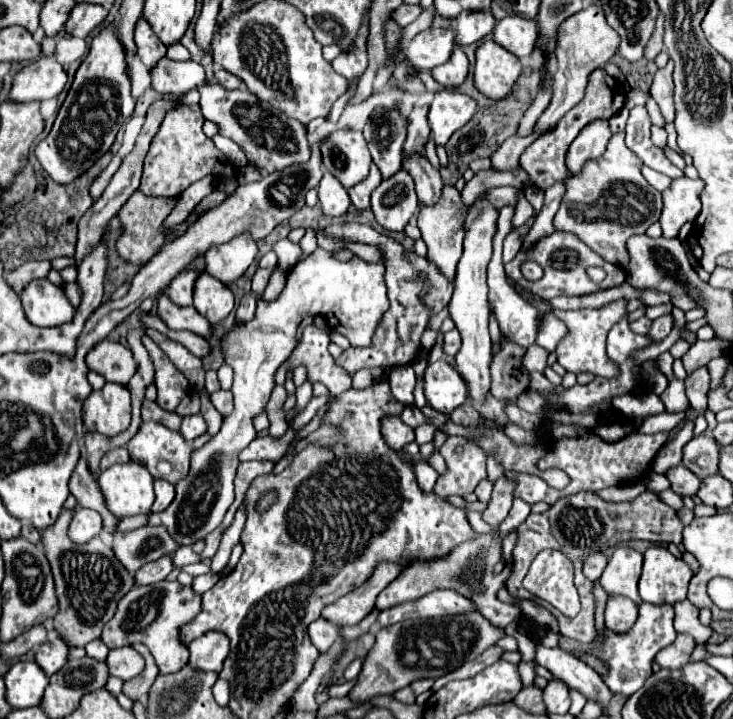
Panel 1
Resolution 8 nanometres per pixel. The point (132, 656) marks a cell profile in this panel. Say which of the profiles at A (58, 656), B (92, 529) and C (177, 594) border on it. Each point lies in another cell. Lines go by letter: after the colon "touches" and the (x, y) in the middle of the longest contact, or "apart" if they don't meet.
A: apart
B: apart
C: touches (121, 646)

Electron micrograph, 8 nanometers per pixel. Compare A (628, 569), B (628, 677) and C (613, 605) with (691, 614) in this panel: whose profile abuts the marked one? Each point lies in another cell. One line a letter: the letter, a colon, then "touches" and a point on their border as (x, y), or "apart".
A: apart
B: touches (673, 619)
C: apart

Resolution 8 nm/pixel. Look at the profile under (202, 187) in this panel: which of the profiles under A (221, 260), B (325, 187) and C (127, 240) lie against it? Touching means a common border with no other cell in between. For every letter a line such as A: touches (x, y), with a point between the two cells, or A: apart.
A: apart
B: apart
C: touches (171, 212)

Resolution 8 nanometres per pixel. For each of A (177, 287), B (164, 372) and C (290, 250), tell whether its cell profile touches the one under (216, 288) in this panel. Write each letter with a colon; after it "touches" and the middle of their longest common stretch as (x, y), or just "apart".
A: touches (193, 287)
B: apart
C: apart

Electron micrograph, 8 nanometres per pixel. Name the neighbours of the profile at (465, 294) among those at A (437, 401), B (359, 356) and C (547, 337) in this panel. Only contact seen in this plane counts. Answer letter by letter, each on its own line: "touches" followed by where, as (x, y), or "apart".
A: touches (463, 379)
B: touches (451, 294)
C: apart

